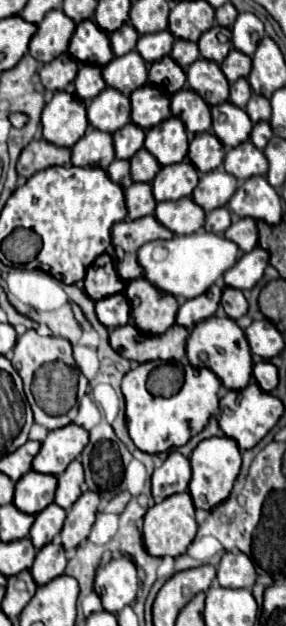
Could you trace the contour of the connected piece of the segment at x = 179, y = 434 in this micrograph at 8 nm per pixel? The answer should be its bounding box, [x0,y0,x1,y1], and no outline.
[122,360,222,453]

